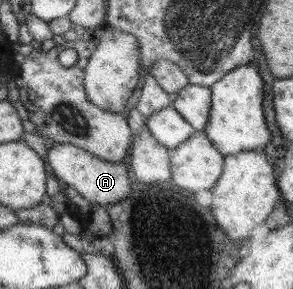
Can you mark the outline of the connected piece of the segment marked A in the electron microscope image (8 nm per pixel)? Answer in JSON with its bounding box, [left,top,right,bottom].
[46,143,132,207]

